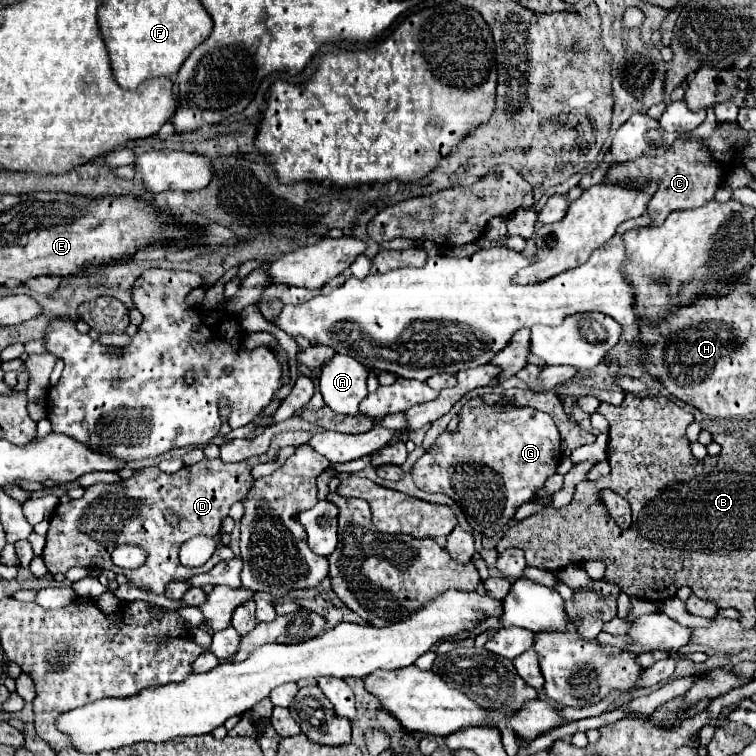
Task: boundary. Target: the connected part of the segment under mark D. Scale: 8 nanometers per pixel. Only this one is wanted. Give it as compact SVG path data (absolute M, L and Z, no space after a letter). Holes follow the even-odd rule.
M280 432L272 438L270 450L262 456L252 456L238 464L224 464L220 458L208 460L194 466L184 466L174 474L164 474L158 468L144 468L136 476L122 480L118 484L94 484L88 486L84 496L78 500L70 500L68 504L58 504L46 534L46 546L42 552L42 560L50 574L68 572L74 566L82 566L88 570L104 568L114 570L118 574L126 574L130 584L150 590L154 594L164 594L164 588L172 580L188 580L196 574L210 570L214 564L222 560L232 560L234 552L230 546L218 544L212 558L200 568L184 568L178 560L180 546L198 536L206 534L212 538L220 536L220 524L228 516L230 506L238 500L244 500L248 490L252 488L250 470L256 464L268 462L278 456L280 446L302 446L312 436L308 432ZM174 510L180 516L180 526L172 528L162 512ZM122 544L138 544L148 552L148 560L144 566L136 570L116 568L110 554L116 546Z

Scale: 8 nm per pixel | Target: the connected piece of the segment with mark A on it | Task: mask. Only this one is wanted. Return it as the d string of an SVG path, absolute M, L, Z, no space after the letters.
M336 354L322 366L320 372L320 394L334 412L358 416L358 404L368 394L366 390L368 370L352 356Z

